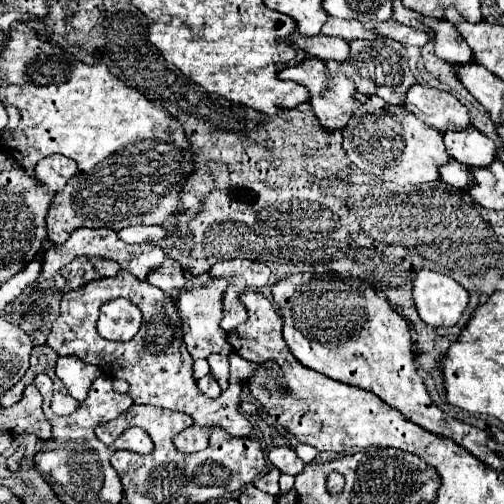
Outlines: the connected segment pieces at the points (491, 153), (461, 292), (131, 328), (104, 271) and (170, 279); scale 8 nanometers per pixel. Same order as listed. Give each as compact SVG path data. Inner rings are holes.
M469 127L469 131L445 131L443 139L449 155L469 167L487 167L497 159L493 139L475 127Z
M421 269L413 281L413 301L419 317L431 327L451 327L463 317L469 293L447 275Z
M113 299L101 305L97 321L99 335L111 341L129 341L142 324L140 309L127 299Z
M93 259L93 267L97 269L97 273L101 277L107 277L107 275L115 275L119 271L119 265L113 261L113 259Z
M165 259L161 267L153 269L147 275L147 283L163 289L163 291L173 291L173 289L183 289L185 287L185 273L183 267L175 259Z

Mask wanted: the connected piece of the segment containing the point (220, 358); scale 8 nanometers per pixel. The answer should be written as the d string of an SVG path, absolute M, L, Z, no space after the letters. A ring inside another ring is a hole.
M209 355L207 357L209 361L209 367L211 367L211 373L217 375L217 381L221 383L221 389L225 391L225 387L229 385L229 359L225 355Z

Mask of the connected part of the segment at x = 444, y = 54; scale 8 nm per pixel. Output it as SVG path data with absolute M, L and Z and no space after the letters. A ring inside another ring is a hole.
M421 17L421 21L427 23L435 33L435 55L437 57L453 65L473 63L473 51L469 49L465 39L461 39L457 29L449 21L427 19L427 17Z

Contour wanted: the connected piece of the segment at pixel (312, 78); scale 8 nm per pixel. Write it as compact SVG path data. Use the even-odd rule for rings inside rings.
M305 57L299 65L295 67L285 67L279 75L279 79L291 79L291 81L297 81L299 85L307 87L307 91L311 93L311 105L313 105L313 111L315 115L319 117L321 125L329 131L333 129L343 129L347 125L347 121L351 119L351 115L355 113L357 107L361 107L361 103L355 99L355 85L343 77L343 75L335 75L335 77L327 77L325 75L325 63L321 59L315 59L315 57Z

